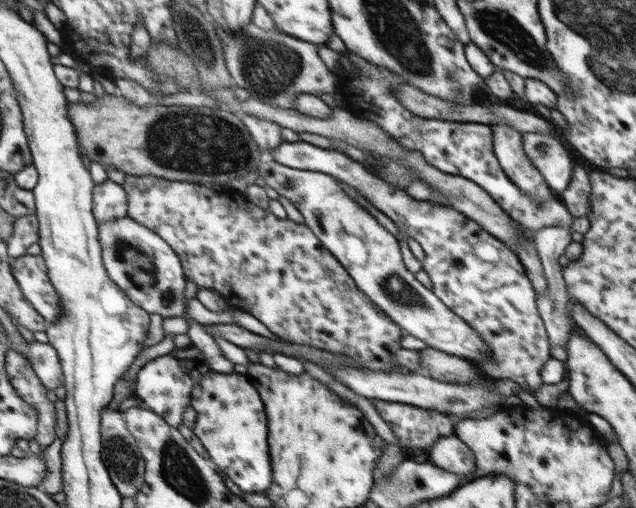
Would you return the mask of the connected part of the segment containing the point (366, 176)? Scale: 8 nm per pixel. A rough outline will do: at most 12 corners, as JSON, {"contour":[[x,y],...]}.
{"contour":[[283,142],[424,250],[432,291],[488,346],[492,381],[543,386],[552,358],[515,251],[335,149]]}

